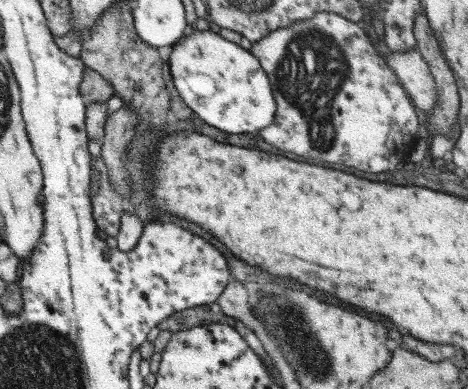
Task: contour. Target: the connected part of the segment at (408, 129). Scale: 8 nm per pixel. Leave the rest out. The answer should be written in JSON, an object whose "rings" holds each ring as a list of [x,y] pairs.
{"rings":[[[319,12],[293,26],[274,30],[262,41],[252,44],[250,51],[270,75],[278,102],[278,114],[272,124],[277,128],[260,130],[269,144],[303,158],[343,164],[361,172],[392,171],[399,160],[408,156],[419,128],[419,114],[395,73],[371,43],[363,25],[357,26],[342,15]]]}

